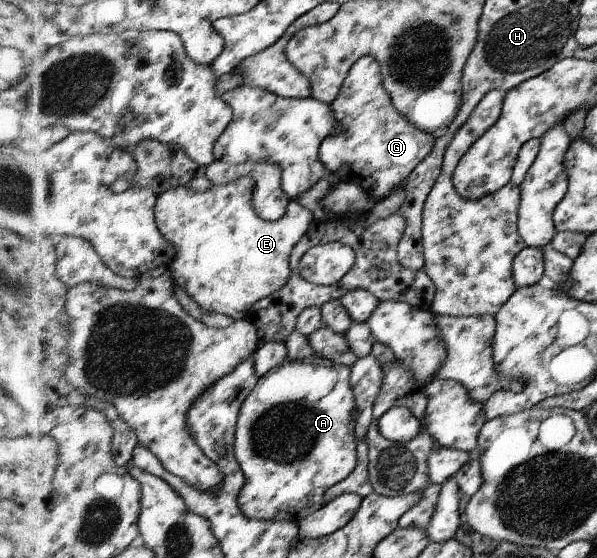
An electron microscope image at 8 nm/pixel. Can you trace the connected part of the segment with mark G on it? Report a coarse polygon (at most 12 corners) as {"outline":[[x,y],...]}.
{"outline":[[373,56],[330,106],[322,150],[340,180],[382,202],[436,135],[396,110]]}

